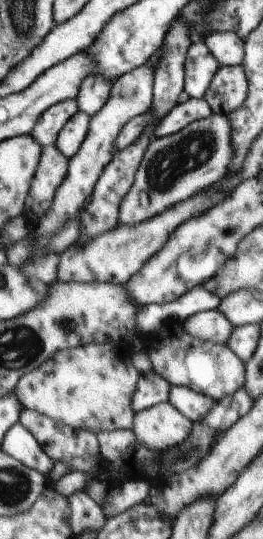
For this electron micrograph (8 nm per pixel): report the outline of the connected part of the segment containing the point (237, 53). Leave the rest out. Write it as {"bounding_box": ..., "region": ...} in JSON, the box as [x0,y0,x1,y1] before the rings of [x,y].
{"bounding_box":[202,31,244,66],"region":[[[229,31],[211,32],[202,41],[219,66],[239,65],[244,55],[244,39]]]}

